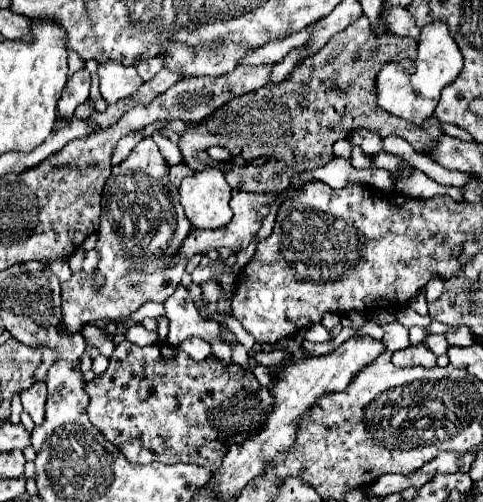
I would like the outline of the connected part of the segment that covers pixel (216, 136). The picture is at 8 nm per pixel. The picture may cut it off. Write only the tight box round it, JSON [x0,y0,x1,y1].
[179,16,443,192]

